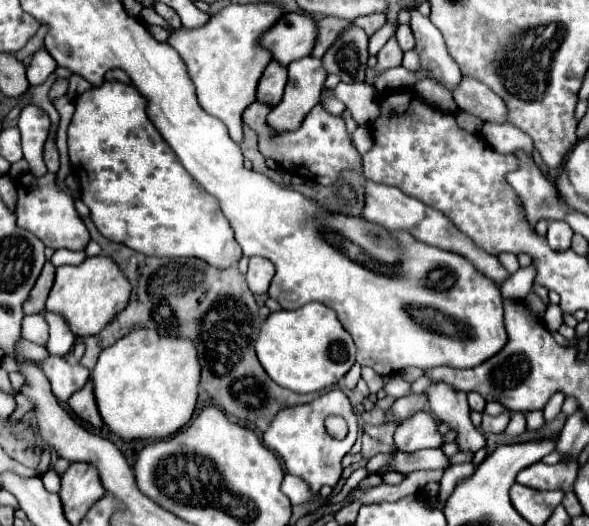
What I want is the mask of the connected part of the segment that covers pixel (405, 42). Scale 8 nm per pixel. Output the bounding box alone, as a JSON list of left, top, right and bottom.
[396,26,414,52]

